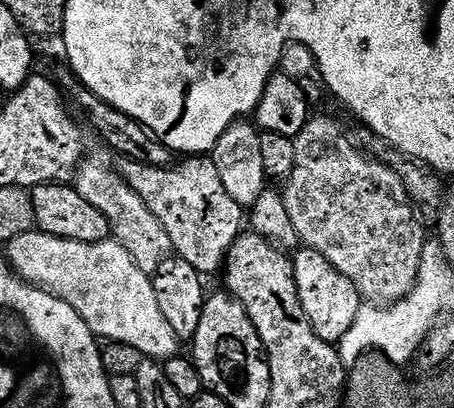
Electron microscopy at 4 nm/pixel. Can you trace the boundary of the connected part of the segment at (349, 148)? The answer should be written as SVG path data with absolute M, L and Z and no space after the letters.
M309 117L294 141L296 164L282 195L297 239L305 247L320 252L338 273L348 277L356 285L365 299L375 300L380 304L395 304L399 298L407 299L415 288L416 258L420 260L426 253L426 239L424 240L424 222L418 217L417 207L409 198L397 171L379 157L371 158L370 155L363 154L332 118Z

